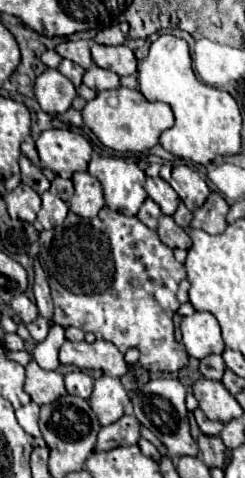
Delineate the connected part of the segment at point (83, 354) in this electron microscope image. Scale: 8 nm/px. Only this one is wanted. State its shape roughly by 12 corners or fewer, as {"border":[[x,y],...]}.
{"border":[[66,340],[60,364],[120,378],[124,354],[106,340]]}

